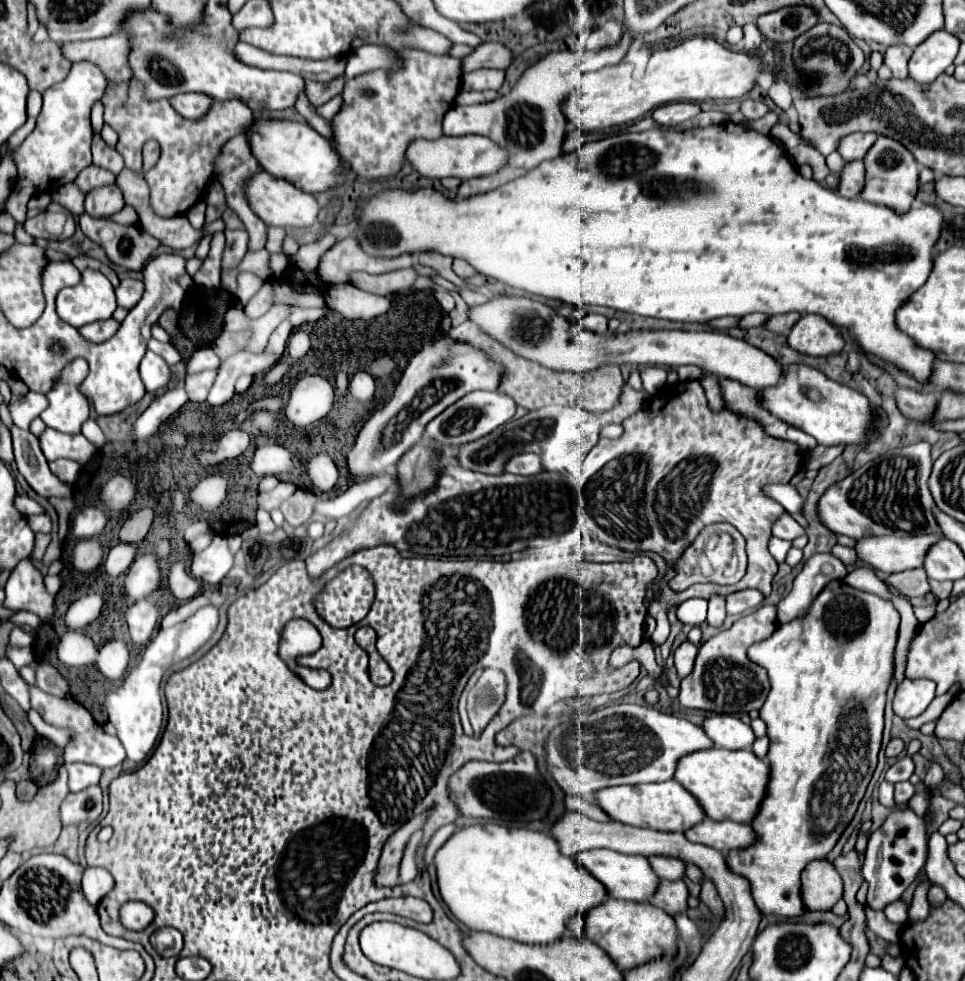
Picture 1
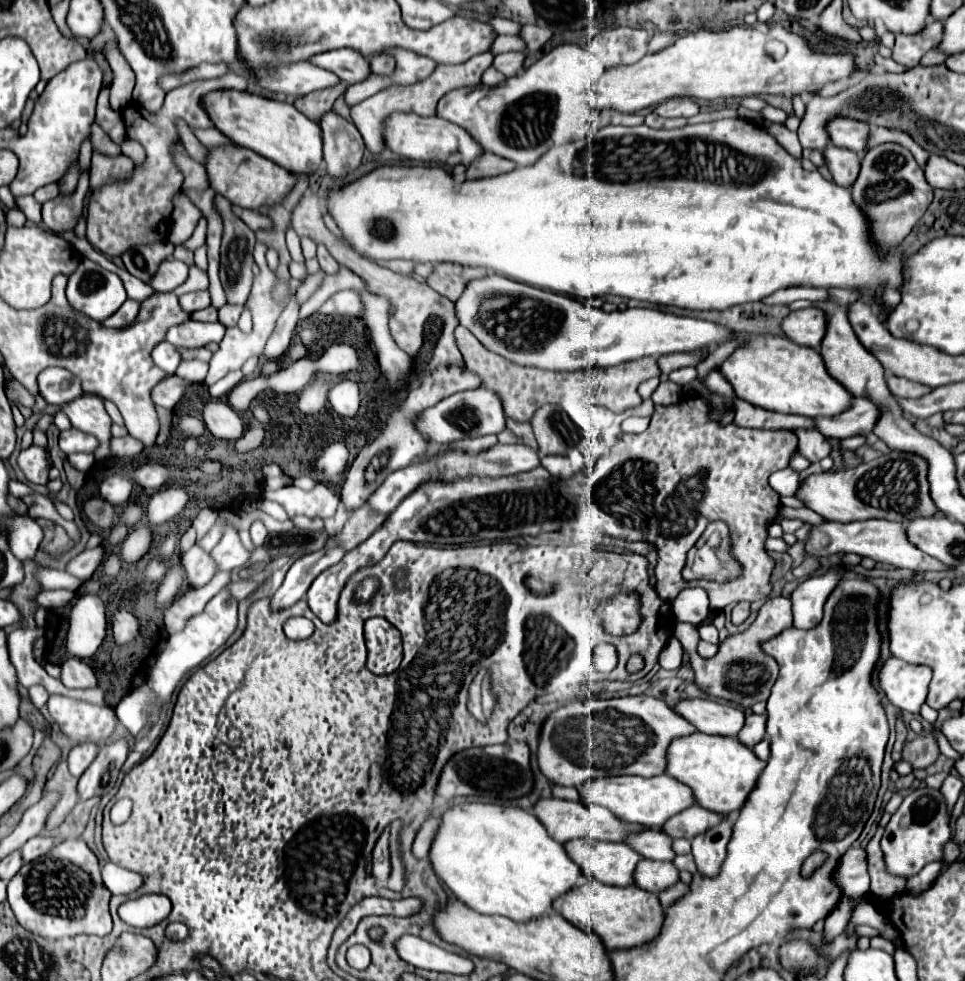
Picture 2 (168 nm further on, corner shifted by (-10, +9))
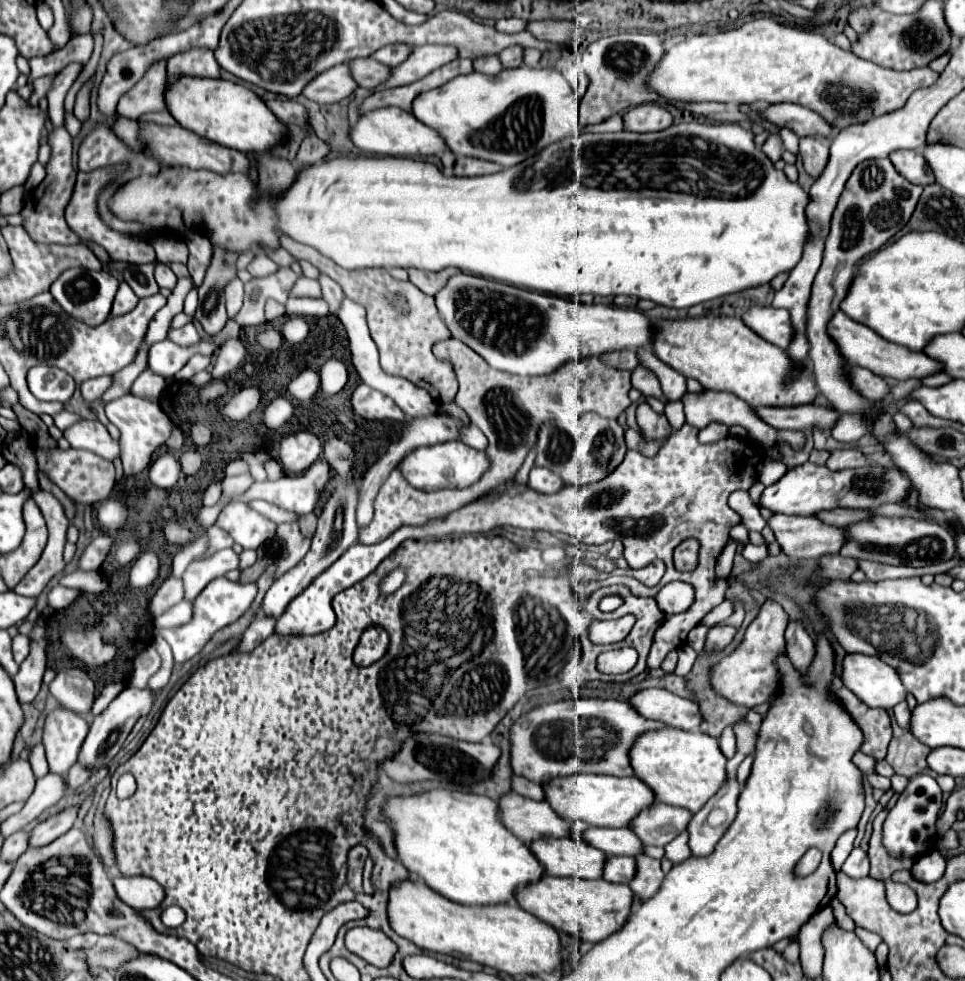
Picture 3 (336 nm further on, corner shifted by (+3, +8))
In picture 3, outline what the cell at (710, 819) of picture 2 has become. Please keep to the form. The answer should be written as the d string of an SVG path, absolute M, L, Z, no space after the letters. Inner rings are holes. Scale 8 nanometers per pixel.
M653 803L653 805L645 807L629 823L629 827L641 839L643 845L665 847L681 831L687 829L691 817L693 815L687 809L665 805L665 803Z

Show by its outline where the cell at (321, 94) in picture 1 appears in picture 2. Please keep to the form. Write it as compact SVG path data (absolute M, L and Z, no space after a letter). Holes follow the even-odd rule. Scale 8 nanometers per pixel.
M338 82L336 86L330 86L330 88L324 88L324 90L316 90L312 94L306 94L306 96L298 98L294 102L294 106L302 114L306 114L310 120L318 120L318 114L324 114L326 110L330 110L332 104L334 104L334 100L338 96L342 96L346 88L348 88L346 82Z

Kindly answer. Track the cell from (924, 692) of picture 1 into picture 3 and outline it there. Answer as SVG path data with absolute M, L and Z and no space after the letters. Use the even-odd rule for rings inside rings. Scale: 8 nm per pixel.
M847 653L841 671L843 685L865 705L891 709L905 699L905 687L887 663L863 653Z

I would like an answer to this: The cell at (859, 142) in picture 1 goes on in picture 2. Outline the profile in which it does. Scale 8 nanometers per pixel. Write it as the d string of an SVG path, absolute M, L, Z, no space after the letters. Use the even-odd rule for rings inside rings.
M834 118L828 124L828 134L830 134L830 140L834 146L848 148L848 150L862 154L868 146L870 126L866 122L858 122L858 120Z

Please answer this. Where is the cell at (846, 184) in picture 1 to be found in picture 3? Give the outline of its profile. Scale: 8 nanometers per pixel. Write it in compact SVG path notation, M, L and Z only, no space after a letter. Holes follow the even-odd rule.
M801 137L799 151L801 151L805 171L817 179L829 159L829 145L825 141L821 141L819 137Z

